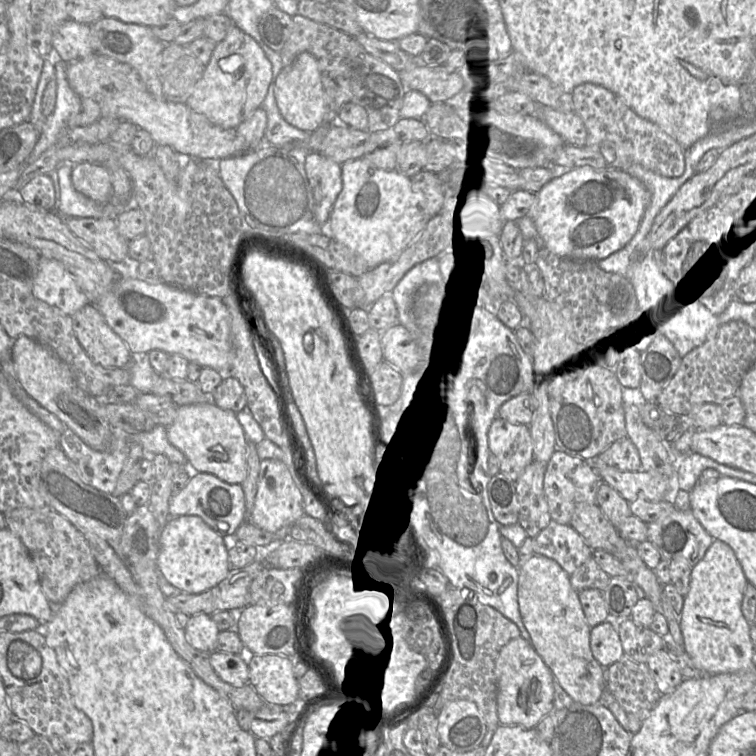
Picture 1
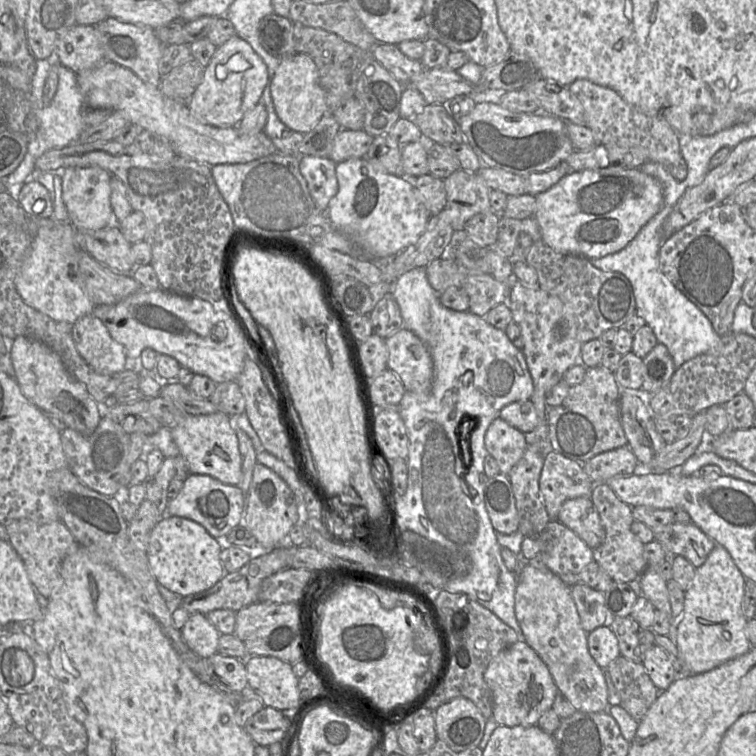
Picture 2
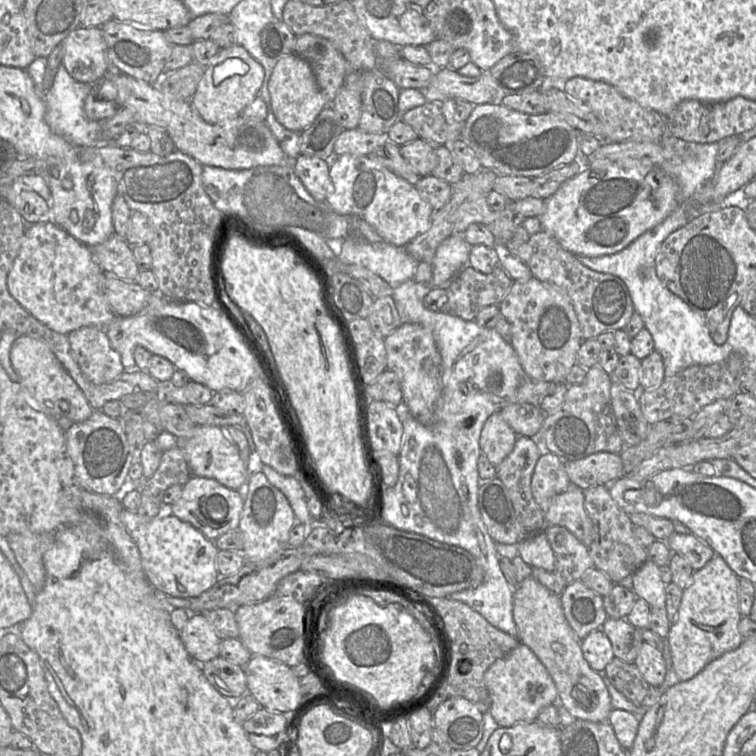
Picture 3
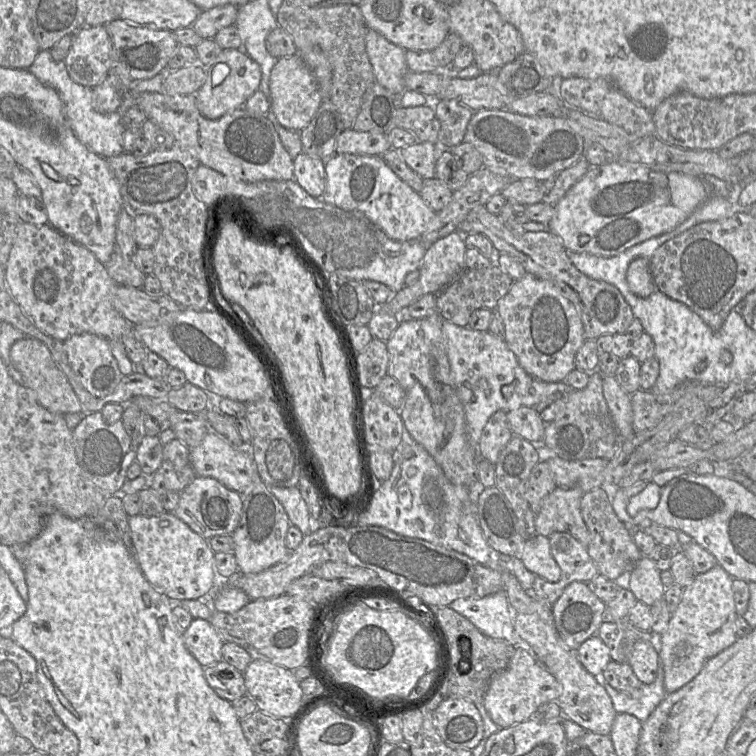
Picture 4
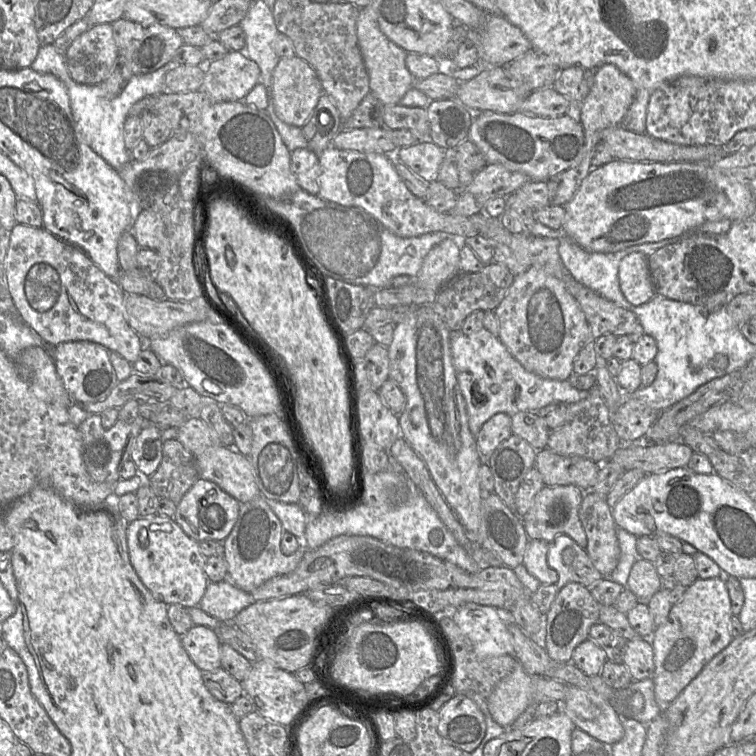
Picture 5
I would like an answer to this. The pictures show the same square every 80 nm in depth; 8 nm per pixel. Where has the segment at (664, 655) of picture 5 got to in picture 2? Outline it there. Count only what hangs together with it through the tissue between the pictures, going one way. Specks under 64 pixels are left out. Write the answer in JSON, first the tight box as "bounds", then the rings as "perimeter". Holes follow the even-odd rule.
{"bounds":[675,545,752,674],"perimeter":[[[715,545],[706,561],[695,569],[689,588],[684,592],[684,610],[677,624],[675,644],[691,674],[710,671],[747,653],[752,647],[745,633],[747,619],[742,612],[746,578],[730,553]]]}

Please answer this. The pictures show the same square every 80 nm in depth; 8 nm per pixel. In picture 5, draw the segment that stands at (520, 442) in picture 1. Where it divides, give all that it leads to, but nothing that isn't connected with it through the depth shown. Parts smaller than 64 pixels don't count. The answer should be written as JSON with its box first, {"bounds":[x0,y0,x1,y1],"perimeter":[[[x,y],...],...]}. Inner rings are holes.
{"bounds":[476,412,512,461],"perimeter":[[[500,412],[493,415],[481,427],[476,436],[477,447],[484,461],[497,446],[512,434],[511,416]]]}

